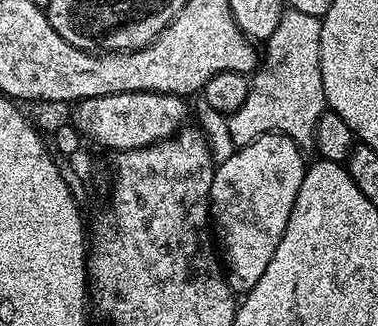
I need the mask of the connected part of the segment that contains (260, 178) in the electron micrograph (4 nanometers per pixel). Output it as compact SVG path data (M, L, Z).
M282 133L262 134L255 141L235 148L233 152L235 153L231 157L217 162L210 192L210 216L220 253L229 273L230 288L235 294L245 295L249 289L256 287L272 255L276 255L276 247L280 247L288 215L292 215L294 196L296 191L300 191L300 183L306 174L306 165L302 161L303 150L293 139Z

